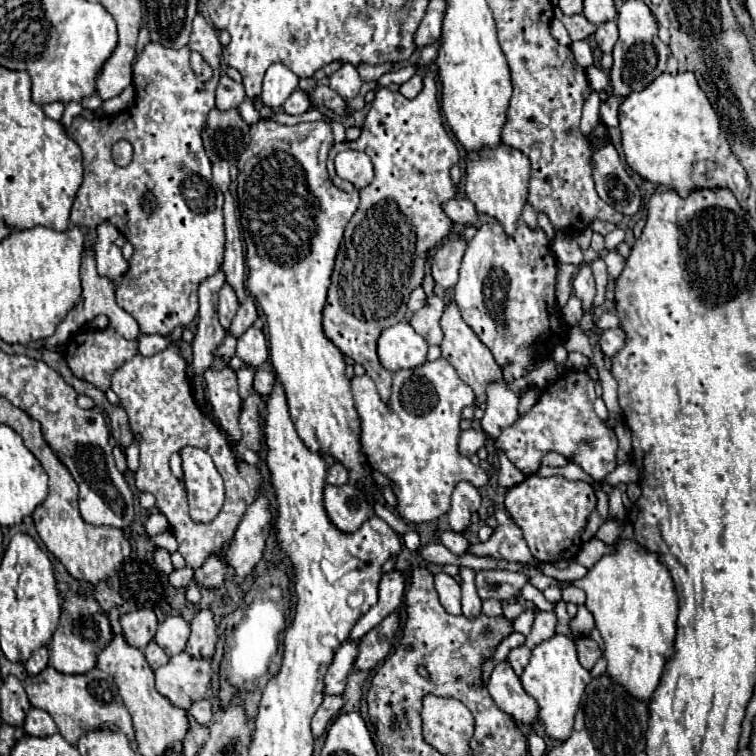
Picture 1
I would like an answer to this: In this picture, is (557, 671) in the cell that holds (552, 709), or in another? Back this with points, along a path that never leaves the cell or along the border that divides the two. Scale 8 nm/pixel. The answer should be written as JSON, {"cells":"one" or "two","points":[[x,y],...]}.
{"cells":"one","points":[[560,700]]}

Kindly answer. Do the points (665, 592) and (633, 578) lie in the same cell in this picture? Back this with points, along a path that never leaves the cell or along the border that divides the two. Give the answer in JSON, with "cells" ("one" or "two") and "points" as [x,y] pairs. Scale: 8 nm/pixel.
{"cells":"one","points":[[650,592]]}

